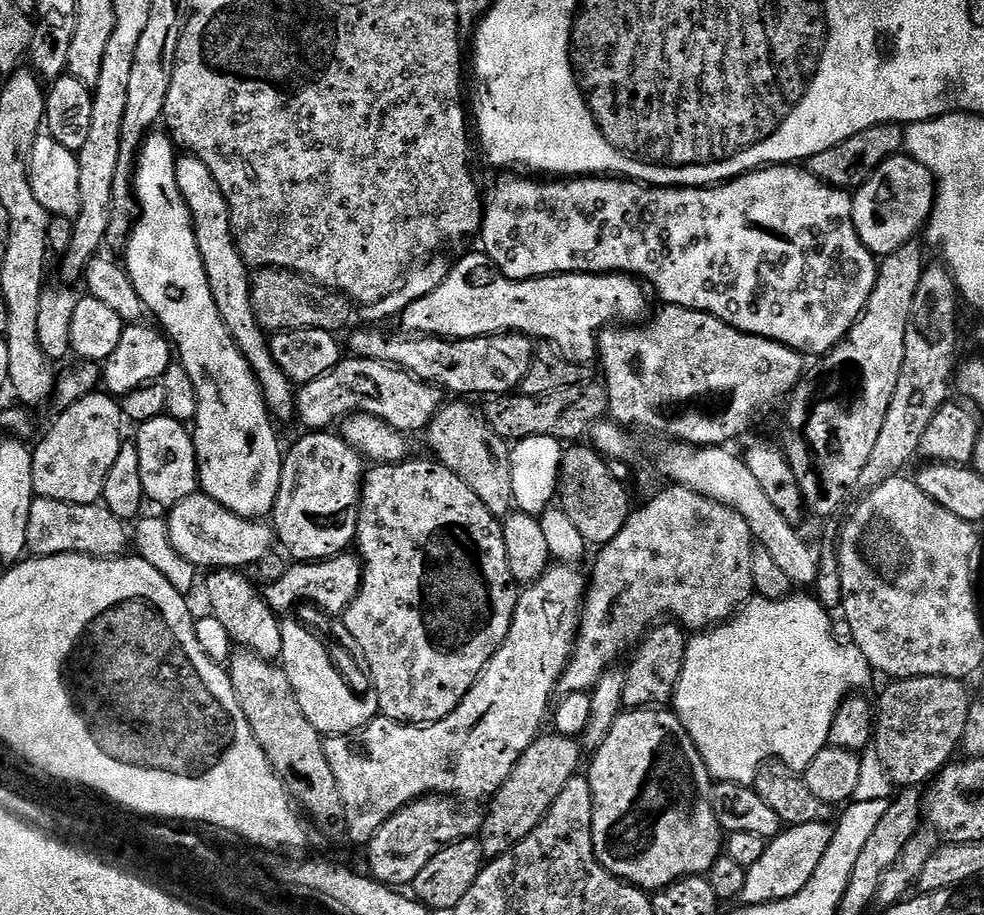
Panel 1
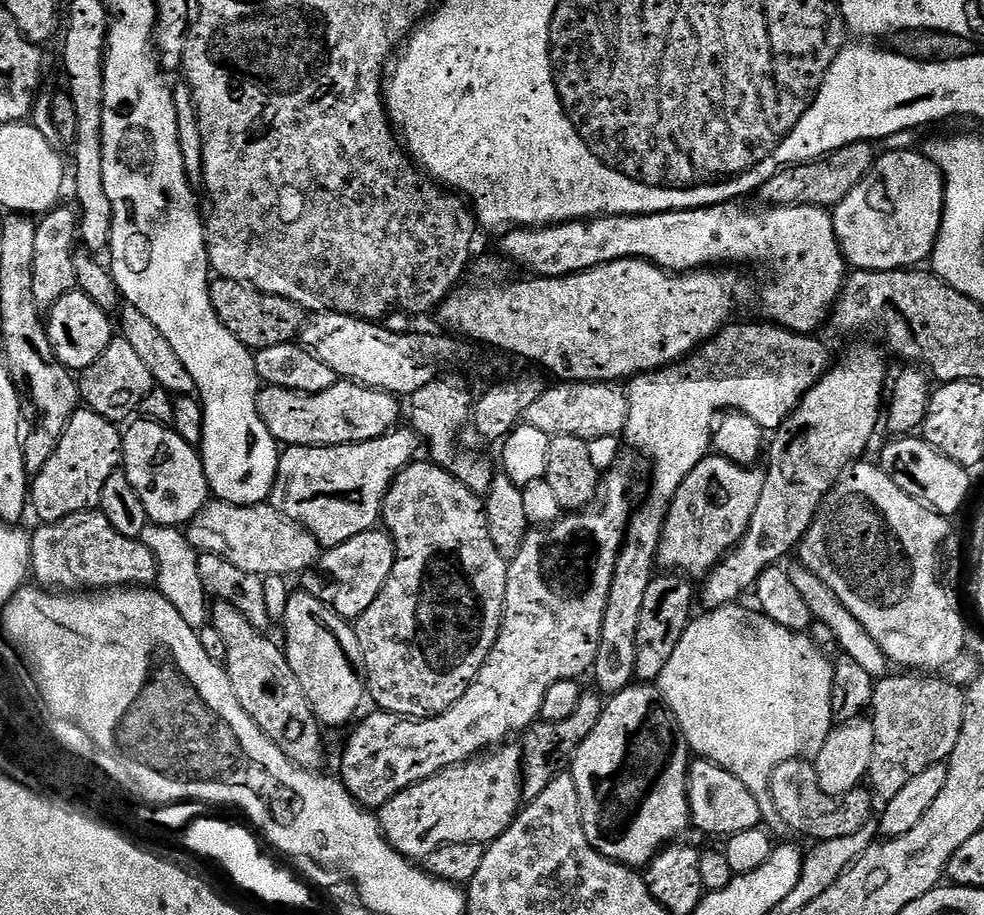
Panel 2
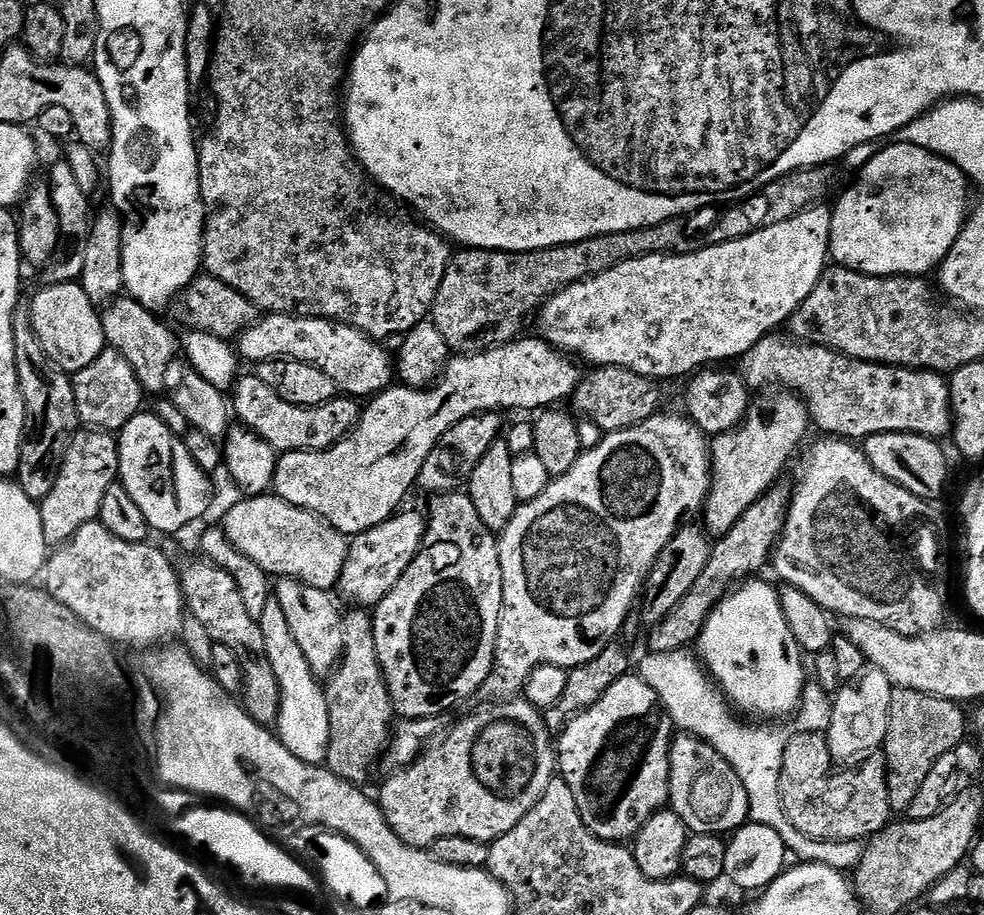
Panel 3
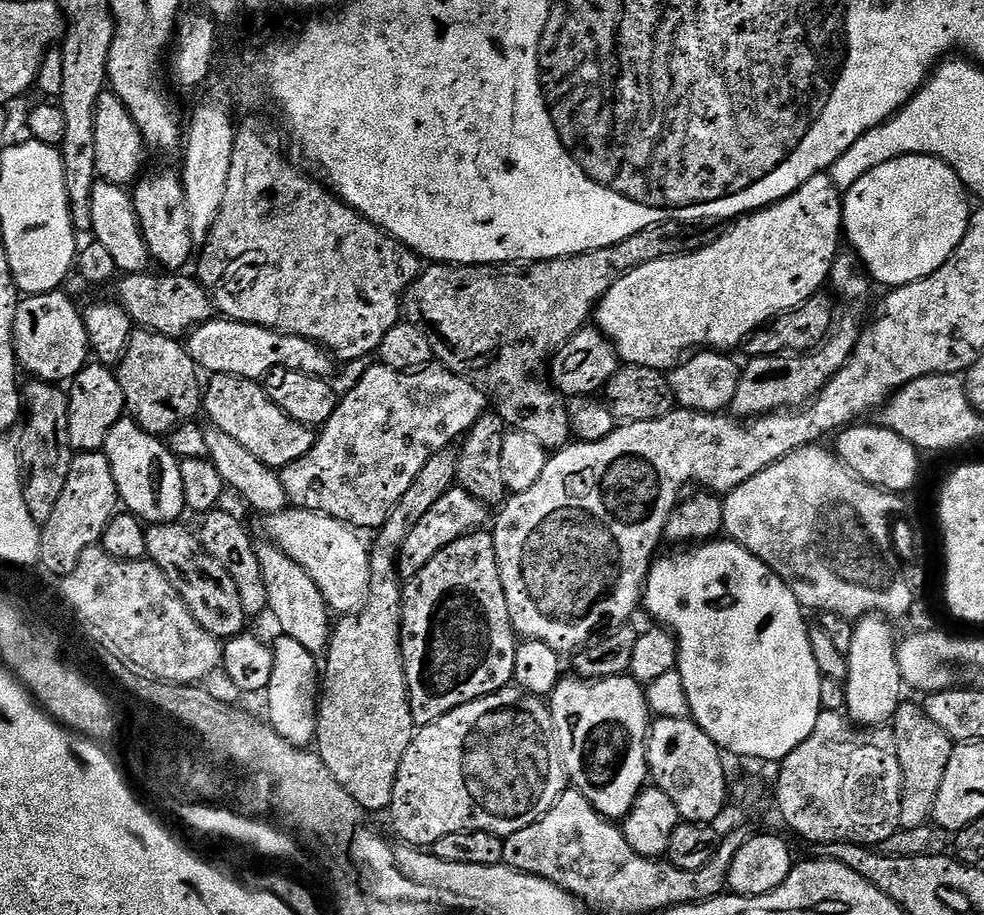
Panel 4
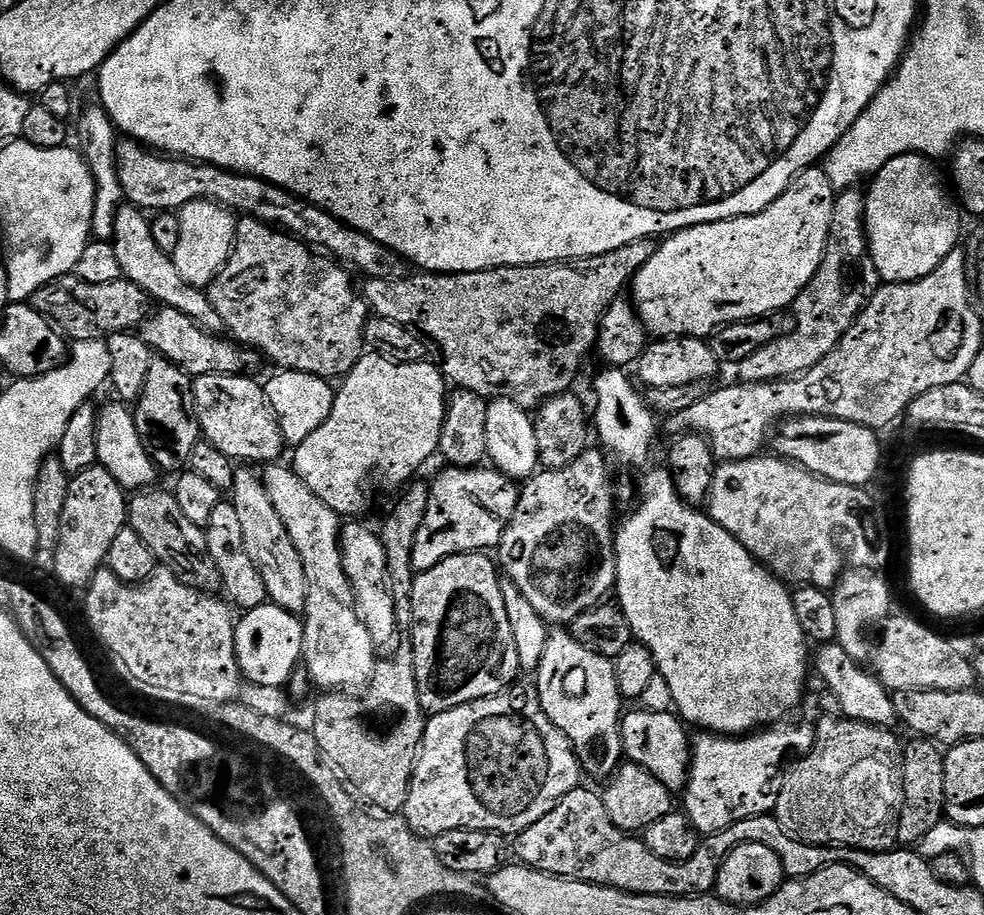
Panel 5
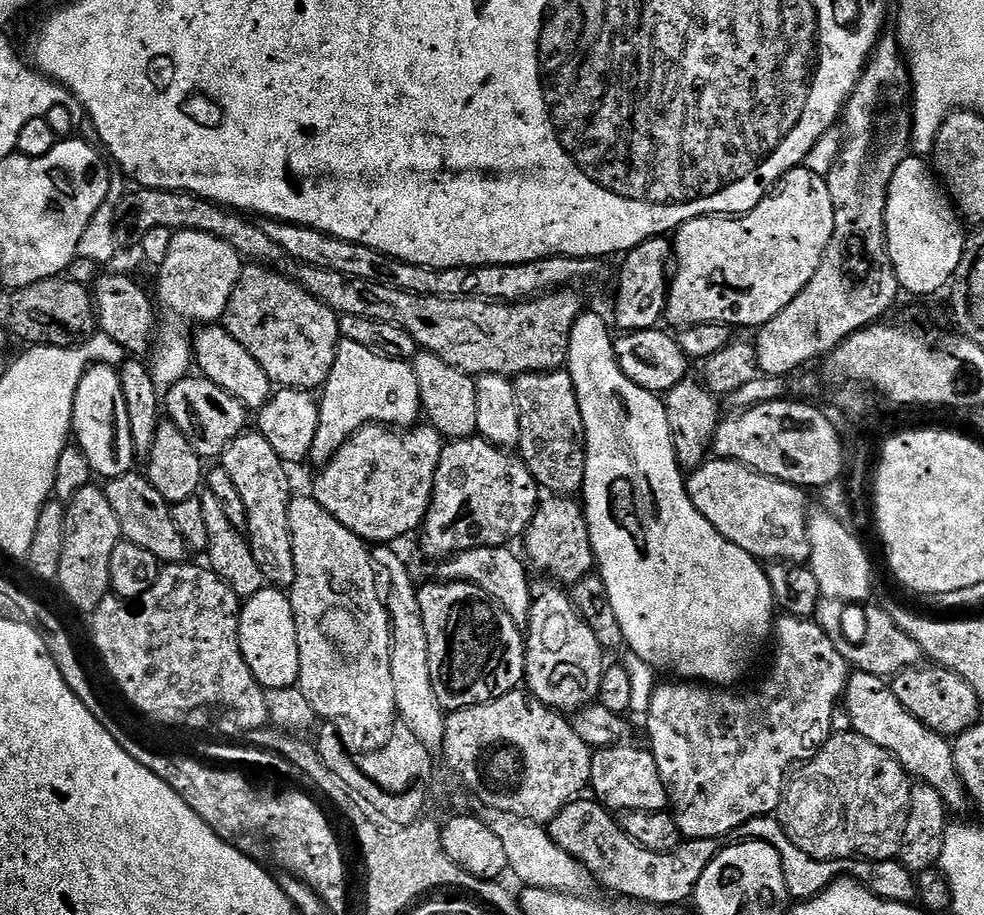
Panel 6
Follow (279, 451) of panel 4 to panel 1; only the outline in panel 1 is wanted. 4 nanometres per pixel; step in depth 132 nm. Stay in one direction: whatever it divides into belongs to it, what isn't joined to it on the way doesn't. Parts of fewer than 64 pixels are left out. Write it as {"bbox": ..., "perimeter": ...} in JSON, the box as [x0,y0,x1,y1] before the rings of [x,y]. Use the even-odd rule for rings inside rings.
{"bbox":[296,356,446,434],"perimeter":[[[361,356],[341,359],[334,370],[314,378],[314,382],[299,385],[296,394],[296,416],[308,430],[328,430],[332,420],[343,421],[357,412],[377,416],[382,422],[405,434],[423,433],[436,417],[446,396],[435,384],[427,384],[393,364],[367,360]]]}

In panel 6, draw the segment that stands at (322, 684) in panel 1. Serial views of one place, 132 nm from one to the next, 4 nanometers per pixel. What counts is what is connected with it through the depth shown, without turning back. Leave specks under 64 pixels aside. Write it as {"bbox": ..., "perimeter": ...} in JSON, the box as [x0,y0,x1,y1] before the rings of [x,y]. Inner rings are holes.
{"bbox":[222,430,296,590],"perimeter":[[[245,430],[238,438],[230,441],[224,449],[222,466],[234,481],[242,502],[246,502],[248,519],[246,535],[248,545],[254,554],[254,562],[258,562],[265,581],[271,587],[281,590],[291,589],[296,570],[288,513],[294,495],[292,484],[288,481],[289,469],[280,456],[274,454],[274,446],[266,442],[266,438],[259,430]]]}

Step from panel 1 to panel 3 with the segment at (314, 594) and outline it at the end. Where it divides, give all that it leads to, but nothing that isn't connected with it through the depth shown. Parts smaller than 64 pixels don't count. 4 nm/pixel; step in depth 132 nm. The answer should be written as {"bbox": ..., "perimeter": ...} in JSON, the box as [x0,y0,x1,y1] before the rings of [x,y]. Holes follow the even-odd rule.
{"bbox":[338,510,426,609],"perimeter":[[[401,510],[386,522],[351,537],[338,585],[339,599],[348,606],[375,609],[376,604],[382,602],[382,598],[386,598],[394,586],[398,586],[398,578],[406,574],[406,566],[414,562],[424,541],[425,531],[426,516],[423,511]]]}

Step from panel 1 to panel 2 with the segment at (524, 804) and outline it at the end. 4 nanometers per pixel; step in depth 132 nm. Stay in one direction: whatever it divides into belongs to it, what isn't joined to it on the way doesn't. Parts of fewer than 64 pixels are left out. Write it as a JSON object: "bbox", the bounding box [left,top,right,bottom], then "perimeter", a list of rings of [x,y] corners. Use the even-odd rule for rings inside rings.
{"bbox":[522,691,606,801],"perimeter":[[[581,691],[578,698],[578,710],[574,710],[570,718],[562,718],[562,722],[540,720],[523,733],[524,787],[522,796],[525,801],[538,798],[538,794],[542,794],[542,790],[546,790],[546,786],[550,786],[554,778],[558,778],[558,774],[569,771],[572,760],[576,757],[578,746],[586,738],[590,738],[590,730],[598,726],[598,718],[602,718],[606,700],[599,691],[591,691]]]}

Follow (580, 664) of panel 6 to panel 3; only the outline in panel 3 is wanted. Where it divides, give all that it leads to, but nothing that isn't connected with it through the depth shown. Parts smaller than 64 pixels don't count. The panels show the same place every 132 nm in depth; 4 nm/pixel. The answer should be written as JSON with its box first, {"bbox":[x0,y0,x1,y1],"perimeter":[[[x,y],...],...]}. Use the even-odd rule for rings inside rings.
{"bbox":[558,674,674,842],"perimeter":[[[638,674],[618,678],[594,706],[577,712],[558,736],[558,772],[574,793],[582,822],[603,840],[628,842],[642,826],[668,804],[670,750],[674,739],[672,719],[660,704],[656,691]]]}

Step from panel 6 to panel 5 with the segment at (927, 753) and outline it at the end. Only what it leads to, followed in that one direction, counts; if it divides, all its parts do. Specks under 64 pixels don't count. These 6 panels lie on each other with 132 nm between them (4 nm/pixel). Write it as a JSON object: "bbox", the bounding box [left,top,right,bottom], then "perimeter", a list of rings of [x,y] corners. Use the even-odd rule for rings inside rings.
{"bbox":[814,642,897,729],"perimeter":[[[835,642],[831,644],[821,644],[814,652],[814,672],[820,675],[822,683],[828,687],[828,692],[834,699],[840,703],[840,708],[845,717],[850,720],[857,720],[863,724],[873,724],[879,728],[891,729],[897,723],[896,711],[894,710],[894,702],[887,688],[880,682],[880,677],[868,672],[864,669],[865,665],[858,662],[854,658],[850,658],[850,654],[846,654],[846,650],[842,650],[842,646]]]}

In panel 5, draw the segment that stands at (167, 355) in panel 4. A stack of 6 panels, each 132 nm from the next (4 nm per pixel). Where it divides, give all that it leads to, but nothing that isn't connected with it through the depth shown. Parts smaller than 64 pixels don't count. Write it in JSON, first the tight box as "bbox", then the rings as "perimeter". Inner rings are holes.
{"bbox":[134,358,202,473],"perimeter":[[[153,358],[146,373],[146,386],[142,386],[142,394],[134,405],[142,446],[161,473],[179,473],[187,465],[196,443],[202,439],[192,381],[193,377],[187,376],[178,365],[163,358]]]}

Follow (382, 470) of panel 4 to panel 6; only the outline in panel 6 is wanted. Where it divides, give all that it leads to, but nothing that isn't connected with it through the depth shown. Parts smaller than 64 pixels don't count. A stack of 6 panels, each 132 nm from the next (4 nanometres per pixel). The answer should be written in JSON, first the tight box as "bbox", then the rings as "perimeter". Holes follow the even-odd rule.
{"bbox":[311,339,421,466],"perimeter":[[[341,339],[334,358],[334,370],[325,382],[320,401],[318,434],[314,434],[311,463],[323,466],[346,441],[368,424],[387,424],[397,430],[407,430],[421,419],[418,378],[406,360],[382,358],[358,342]]]}

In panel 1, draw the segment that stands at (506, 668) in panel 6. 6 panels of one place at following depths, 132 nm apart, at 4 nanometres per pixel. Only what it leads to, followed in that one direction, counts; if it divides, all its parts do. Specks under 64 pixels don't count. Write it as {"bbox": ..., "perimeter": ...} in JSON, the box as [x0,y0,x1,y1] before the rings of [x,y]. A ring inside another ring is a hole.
{"bbox":[343,458,518,724],"perimeter":[[[405,458],[398,464],[377,463],[364,473],[364,487],[360,489],[360,521],[356,527],[355,543],[360,544],[358,555],[364,565],[364,581],[360,593],[354,602],[343,613],[344,624],[354,634],[358,646],[362,650],[364,660],[368,664],[368,672],[372,675],[374,686],[378,690],[380,716],[385,720],[397,720],[399,724],[433,724],[446,718],[466,698],[466,694],[475,686],[482,670],[494,658],[498,646],[510,634],[510,622],[514,618],[518,585],[510,574],[510,562],[506,559],[506,538],[502,538],[503,523],[486,506],[482,506],[482,498],[435,458],[429,460],[412,460]]]}

